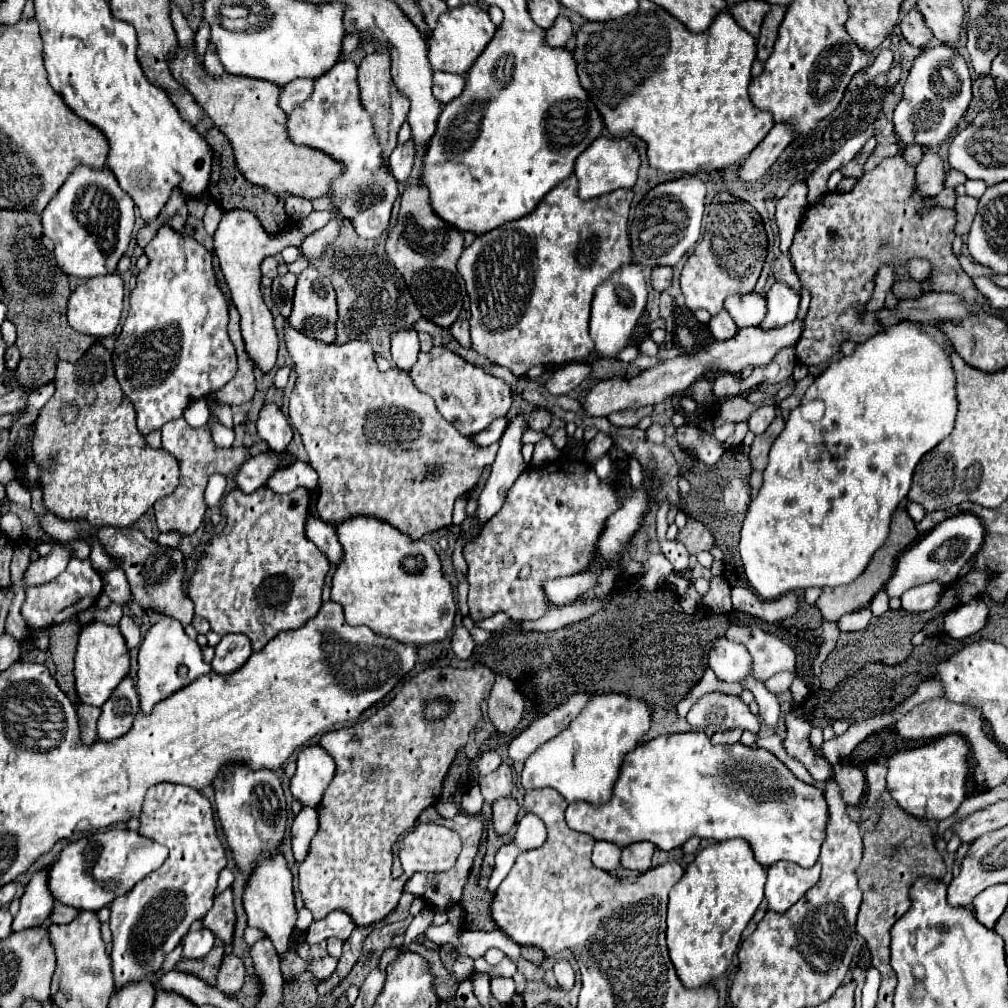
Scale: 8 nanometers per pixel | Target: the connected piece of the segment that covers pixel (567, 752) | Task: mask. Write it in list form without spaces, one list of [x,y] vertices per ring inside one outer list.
[[[616,692],[596,694],[566,730],[542,744],[524,762],[520,782],[526,790],[554,788],[566,798],[566,802],[582,800],[592,806],[602,806],[612,796],[612,786],[626,754],[640,744],[644,734],[648,734],[650,720],[652,714],[644,700]]]

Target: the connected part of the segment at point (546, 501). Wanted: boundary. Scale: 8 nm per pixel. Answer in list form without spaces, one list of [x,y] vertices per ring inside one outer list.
[[[572,462],[572,466],[568,464],[548,464],[544,468],[528,468],[526,472],[522,472],[516,482],[512,484],[512,488],[508,490],[508,496],[506,496],[506,502],[504,506],[484,524],[482,532],[476,536],[476,540],[472,540],[470,544],[464,546],[464,558],[466,558],[466,564],[468,564],[468,584],[470,584],[470,596],[468,596],[468,606],[470,606],[470,618],[472,620],[484,620],[488,616],[492,616],[494,612],[498,610],[504,610],[512,620],[516,622],[522,622],[522,620],[538,620],[542,618],[546,612],[548,612],[548,606],[544,604],[544,598],[542,598],[542,580],[546,578],[558,578],[558,576],[570,576],[570,574],[576,574],[580,572],[582,568],[588,566],[590,558],[592,558],[592,550],[594,550],[594,544],[596,544],[596,536],[600,534],[600,528],[604,528],[604,520],[618,508],[618,498],[614,494],[614,488],[610,486],[610,482],[602,482],[598,480],[598,476],[594,474],[592,468],[588,468],[584,462]]]

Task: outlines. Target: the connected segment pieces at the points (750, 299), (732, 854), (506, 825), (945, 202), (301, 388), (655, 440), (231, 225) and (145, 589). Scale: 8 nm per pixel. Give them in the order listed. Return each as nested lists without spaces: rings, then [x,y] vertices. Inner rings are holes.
[[[744,294],[744,296],[728,296],[724,302],[724,310],[732,316],[738,328],[742,326],[758,326],[764,318],[766,300],[760,294]]]
[[[728,840],[718,842],[708,848],[704,848],[692,864],[688,864],[684,876],[674,884],[670,890],[670,902],[668,902],[668,928],[666,928],[666,940],[670,958],[674,962],[674,968],[678,972],[678,978],[688,988],[698,988],[708,984],[710,980],[722,976],[732,962],[734,952],[740,944],[740,934],[754,916],[756,908],[764,900],[764,884],[766,884],[766,870],[758,860],[754,858],[754,852],[746,840]]]
[[[510,796],[504,800],[498,800],[496,806],[492,806],[492,826],[498,836],[506,836],[518,818],[518,802]]]
[[[944,188],[938,196],[932,196],[928,204],[940,204],[944,208],[954,208],[954,202],[956,202],[956,192],[952,188]]]
[[[288,326],[286,348],[298,372],[296,388],[290,396],[290,420],[302,434],[310,466],[320,476],[320,496],[316,504],[318,518],[334,526],[356,516],[378,518],[412,536],[412,540],[448,528],[452,524],[456,498],[468,494],[476,486],[484,466],[494,462],[498,442],[488,448],[476,448],[468,436],[462,436],[440,416],[430,396],[416,390],[408,372],[398,368],[380,372],[368,342],[352,340],[334,346],[306,338]],[[432,464],[438,466],[438,476],[426,478],[426,468]]]
[[[652,424],[646,430],[646,440],[652,444],[662,444],[664,442],[664,428],[660,424]]]
[[[336,208],[312,212],[302,222],[292,226],[292,232],[286,232],[286,234],[282,232],[280,236],[276,236],[276,234],[272,236],[272,234],[264,232],[260,220],[248,210],[224,210],[224,214],[222,214],[222,220],[220,220],[218,230],[214,234],[214,254],[220,262],[220,270],[226,278],[232,300],[234,300],[234,304],[236,304],[240,316],[242,316],[242,336],[244,336],[244,342],[246,342],[246,350],[248,350],[250,358],[254,360],[254,364],[262,372],[270,372],[276,364],[278,338],[276,338],[276,328],[274,328],[272,314],[270,314],[268,306],[264,304],[262,292],[260,292],[260,264],[266,256],[276,256],[286,246],[300,246],[300,242],[310,232],[326,226],[338,214],[340,212]]]
[[[100,528],[94,530],[94,534],[100,538],[102,546],[110,556],[116,556],[122,560],[122,570],[126,572],[132,596],[138,606],[144,610],[156,610],[164,616],[170,616],[178,620],[182,626],[188,626],[194,616],[194,604],[184,594],[182,584],[186,580],[186,566],[184,556],[178,548],[166,548],[160,546],[154,540],[148,540],[140,530],[136,528]]]

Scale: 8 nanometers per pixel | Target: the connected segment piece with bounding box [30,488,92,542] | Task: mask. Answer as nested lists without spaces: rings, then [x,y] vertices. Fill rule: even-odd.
[[[30,488],[30,494],[32,494],[32,510],[34,510],[36,518],[40,520],[42,528],[48,532],[48,536],[52,536],[54,540],[66,542],[66,540],[78,538],[80,534],[82,534],[82,536],[92,534],[92,528],[88,528],[88,524],[84,524],[84,522],[80,522],[80,520],[78,520],[78,522],[72,522],[72,520],[54,518],[54,516],[42,506],[42,492],[40,492],[40,488]]]

